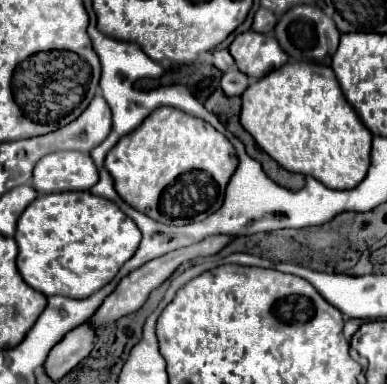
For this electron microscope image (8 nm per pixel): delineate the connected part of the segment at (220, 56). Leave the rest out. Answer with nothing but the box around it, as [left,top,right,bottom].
[214,48,234,72]

